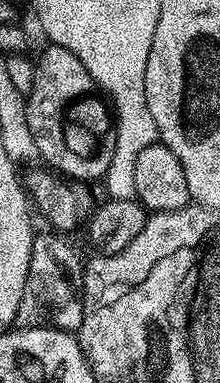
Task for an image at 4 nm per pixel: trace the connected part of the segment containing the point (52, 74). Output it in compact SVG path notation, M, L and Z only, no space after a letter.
M47 45L40 53L39 59L34 60L35 72L33 73L32 87L25 95L26 121L29 133L35 142L38 158L43 158L51 167L60 171L60 176L75 179L99 179L102 180L109 169L109 161L113 153L113 142L103 140L113 131L113 115L109 110L109 103L102 94L95 95L97 84L91 74L69 53L69 49Z

